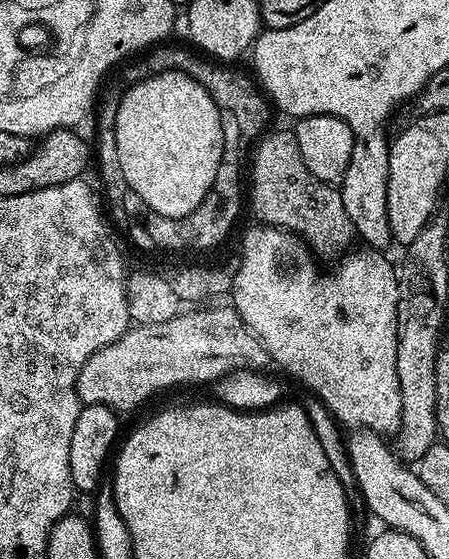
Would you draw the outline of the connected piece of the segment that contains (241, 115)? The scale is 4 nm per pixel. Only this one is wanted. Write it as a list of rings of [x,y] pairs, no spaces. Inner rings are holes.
[[[162,43],[151,48],[141,59],[127,60],[121,66],[121,69],[123,68],[122,77],[126,80],[126,83],[141,81],[142,78],[149,77],[151,73],[163,73],[165,69],[178,69],[181,73],[187,73],[192,79],[199,81],[205,89],[214,89],[212,99],[218,97],[218,101],[222,101],[218,107],[219,109],[224,111],[234,109],[233,116],[237,118],[237,126],[250,125],[250,129],[254,129],[254,125],[263,125],[262,117],[272,117],[270,105],[262,109],[262,104],[267,101],[267,98],[264,97],[258,101],[258,97],[263,93],[263,90],[259,88],[255,78],[249,72],[246,74],[241,73],[238,69],[230,69],[234,67],[226,63],[219,63],[214,59],[207,59],[195,52],[193,48],[190,48],[191,50],[181,49],[178,45],[170,44]],[[142,59],[143,61],[138,61]]]

